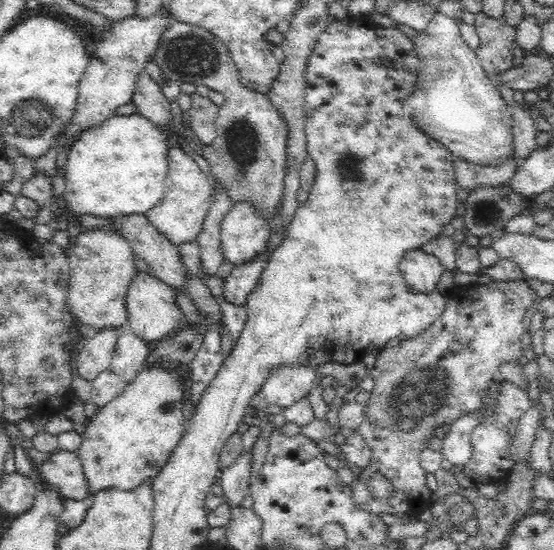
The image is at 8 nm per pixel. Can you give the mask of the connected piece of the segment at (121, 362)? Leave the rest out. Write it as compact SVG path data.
M126 323L117 330L117 339L111 354L110 370L122 380L130 382L144 367L149 346Z

